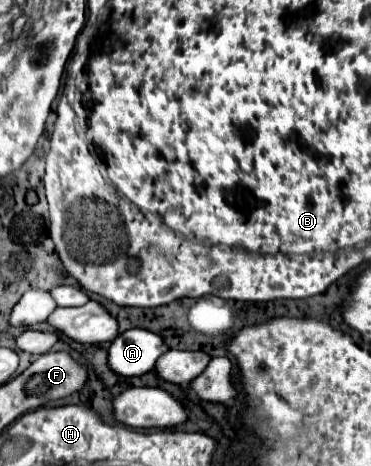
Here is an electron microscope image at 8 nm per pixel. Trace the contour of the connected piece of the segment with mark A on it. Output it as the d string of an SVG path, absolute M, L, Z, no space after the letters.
M129 329L119 333L107 351L107 365L121 377L139 377L155 367L159 355L169 347L147 329Z

